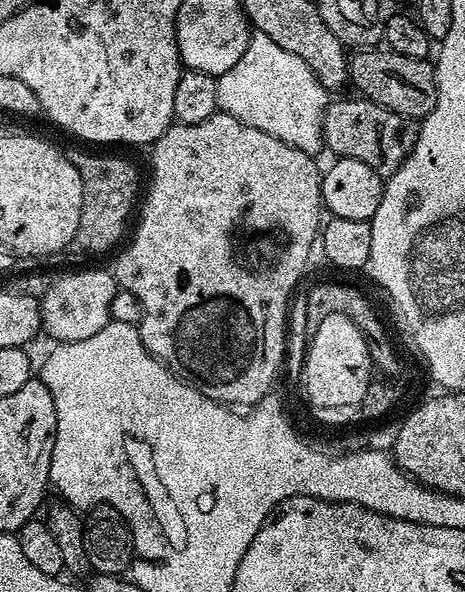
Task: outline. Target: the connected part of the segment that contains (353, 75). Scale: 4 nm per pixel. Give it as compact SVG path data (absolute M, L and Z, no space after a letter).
M387 47L361 48L351 54L348 62L348 79L351 88L356 88L353 90L364 100L378 103L409 119L423 119L436 105L436 67L428 59L410 59Z

